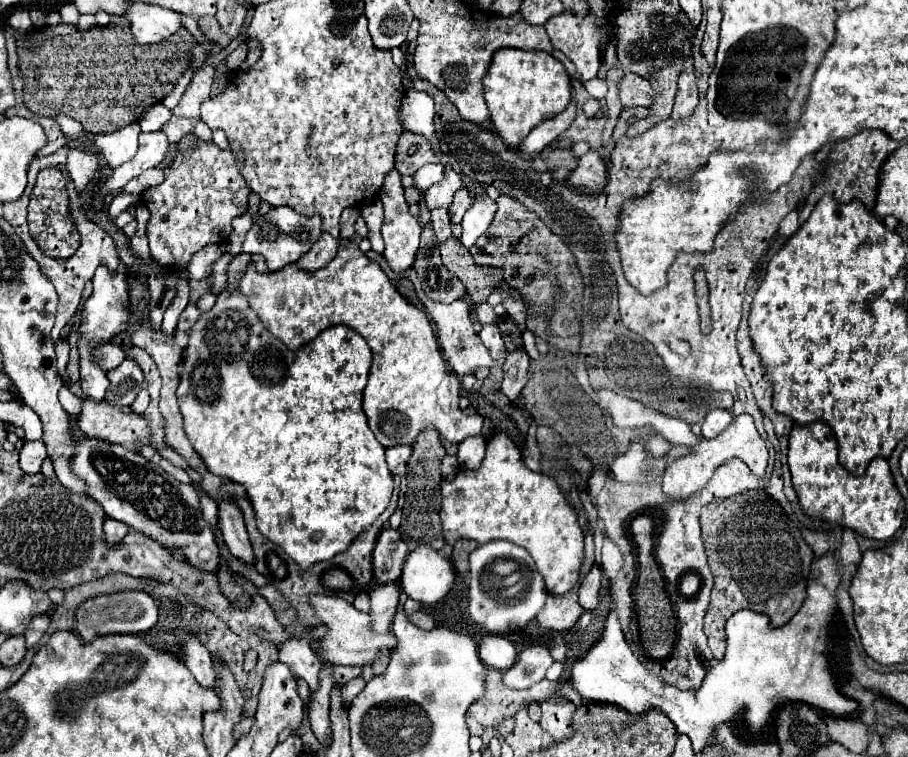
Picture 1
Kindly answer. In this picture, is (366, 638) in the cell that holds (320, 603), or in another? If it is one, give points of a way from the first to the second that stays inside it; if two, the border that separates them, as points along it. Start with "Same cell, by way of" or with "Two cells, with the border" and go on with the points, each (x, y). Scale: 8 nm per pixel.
Same cell, by way of (356, 626)

